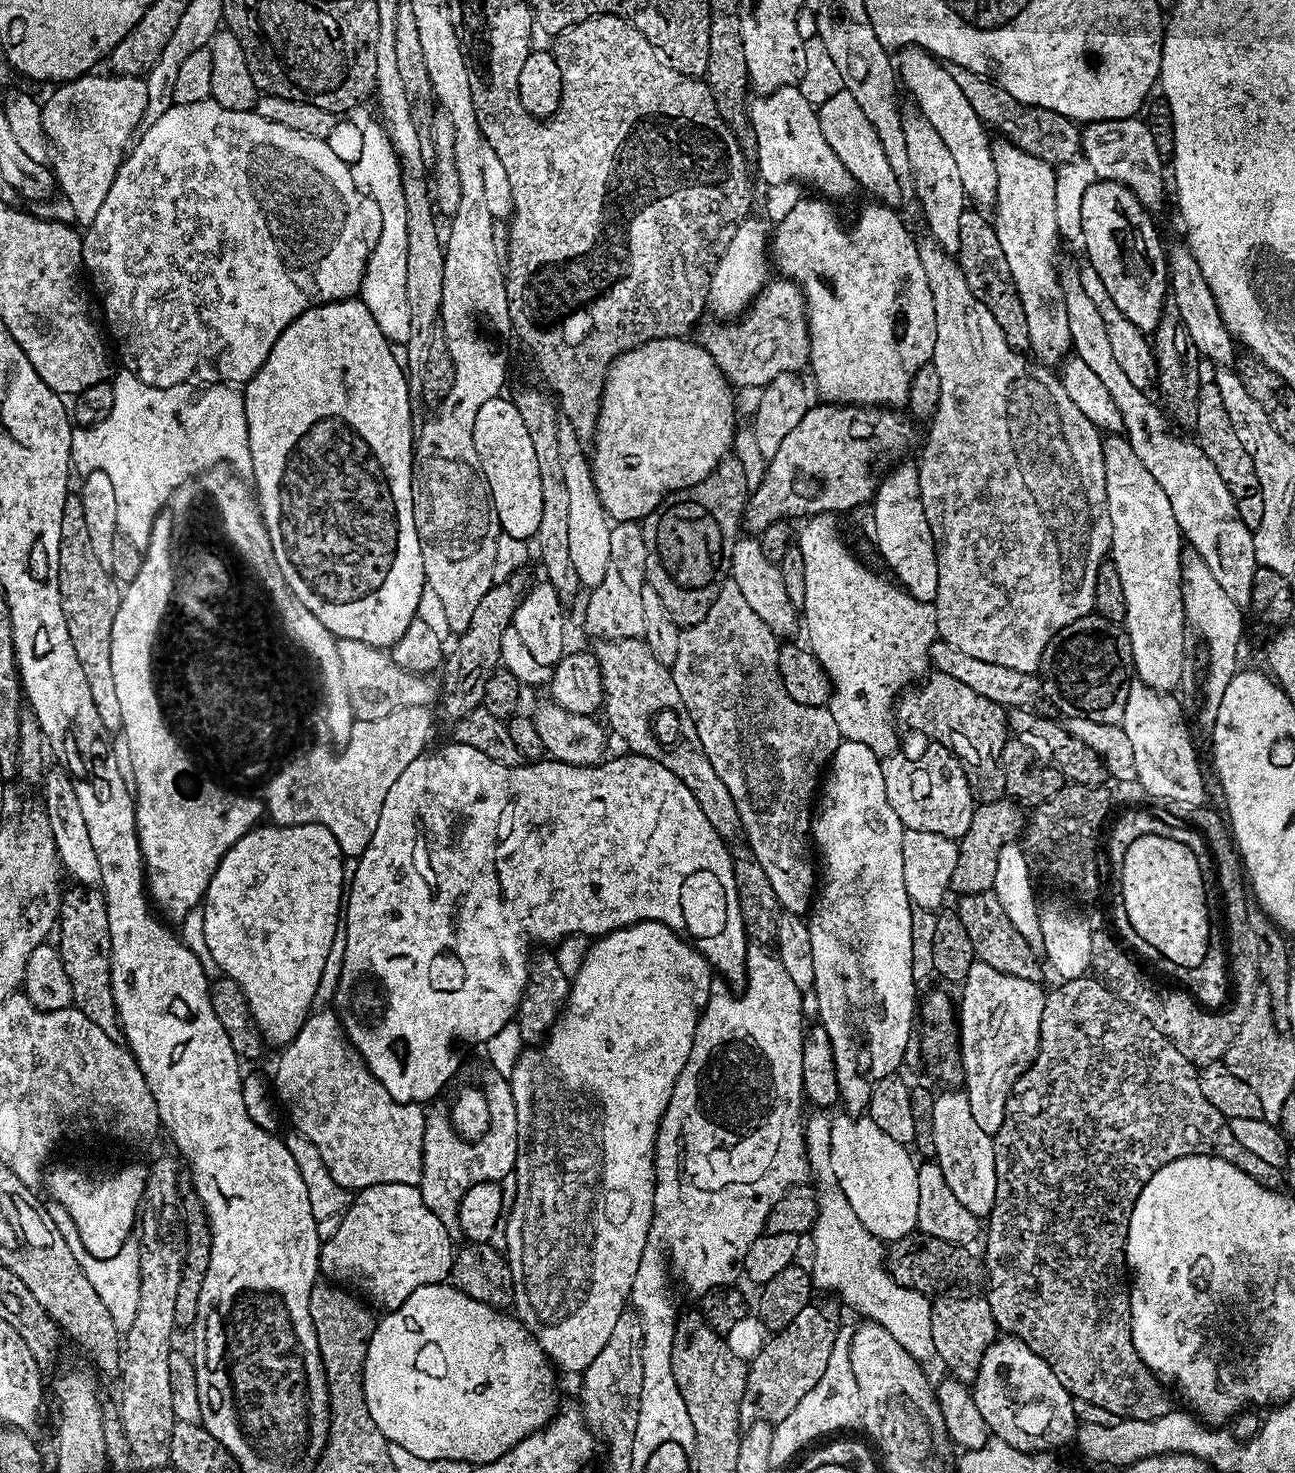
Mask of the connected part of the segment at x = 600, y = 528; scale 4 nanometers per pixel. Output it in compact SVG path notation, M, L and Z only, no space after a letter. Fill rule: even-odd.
M561 422L558 426L558 451L562 453L562 470L570 494L570 562L574 562L574 570L578 570L581 585L585 589L591 590L599 586L602 578L606 578L606 565L610 562L612 524L598 498L589 453L567 422Z

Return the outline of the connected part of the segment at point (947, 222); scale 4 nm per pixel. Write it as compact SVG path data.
M905 115L903 121L906 154L910 154L912 167L912 188L916 192L921 210L924 211L927 235L950 254L955 254L958 251L958 222L966 210L966 197L962 178L958 174L958 165L954 163L950 150L946 150L946 142L938 138L938 130L934 130L934 126L930 126L924 116Z

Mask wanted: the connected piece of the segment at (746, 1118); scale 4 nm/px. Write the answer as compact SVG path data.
M771 958L765 962L761 968L755 968L755 966L749 967L746 972L746 983L748 985L744 988L744 996L740 996L735 1000L726 989L720 988L720 986L713 987L712 993L708 995L708 1001L706 1006L700 1013L700 1020L696 1023L696 1033L694 1034L694 1042L690 1046L690 1058L686 1058L686 1066L682 1070L682 1074L678 1074L678 1082L674 1086L674 1090L670 1094L670 1102L666 1106L664 1116L660 1120L660 1129L656 1135L656 1189L654 1190L654 1202L652 1203L652 1229L648 1232L648 1241L644 1247L644 1253L640 1259L640 1265L638 1270L634 1274L634 1282L632 1283L632 1295L630 1297L630 1304L635 1311L644 1314L647 1313L648 1308L648 1296L652 1300L664 1300L668 1296L668 1256L672 1259L672 1264L676 1267L678 1275L684 1279L684 1284L693 1292L696 1298L709 1292L712 1288L717 1288L723 1284L735 1285L736 1275L739 1277L742 1272L742 1265L746 1258L746 1250L750 1250L750 1242L754 1242L754 1238L758 1238L764 1232L764 1223L766 1218L770 1214L770 1210L784 1197L789 1190L796 1184L807 1184L810 1180L810 1173L808 1170L808 1151L804 1145L804 1125L805 1117L800 1116L800 1107L805 1107L806 1101L804 1098L804 1087L802 1086L802 1042L804 1041L804 1034L806 1031L806 1017L803 1012L802 1002L800 1001L801 989L798 986L794 986L793 980L786 974L786 970L782 970L779 959Z

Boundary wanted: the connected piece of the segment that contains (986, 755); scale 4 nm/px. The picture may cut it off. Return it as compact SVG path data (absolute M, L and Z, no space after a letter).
M933 671L919 688L920 692L914 693L913 696L905 695L899 701L899 723L909 724L914 731L921 732L922 735L928 736L926 738L942 743L950 749L960 760L976 802L989 804L1005 799L1006 778L1000 759L1004 743L1010 738L1006 708L982 697L981 694L976 694L964 682L938 671Z

